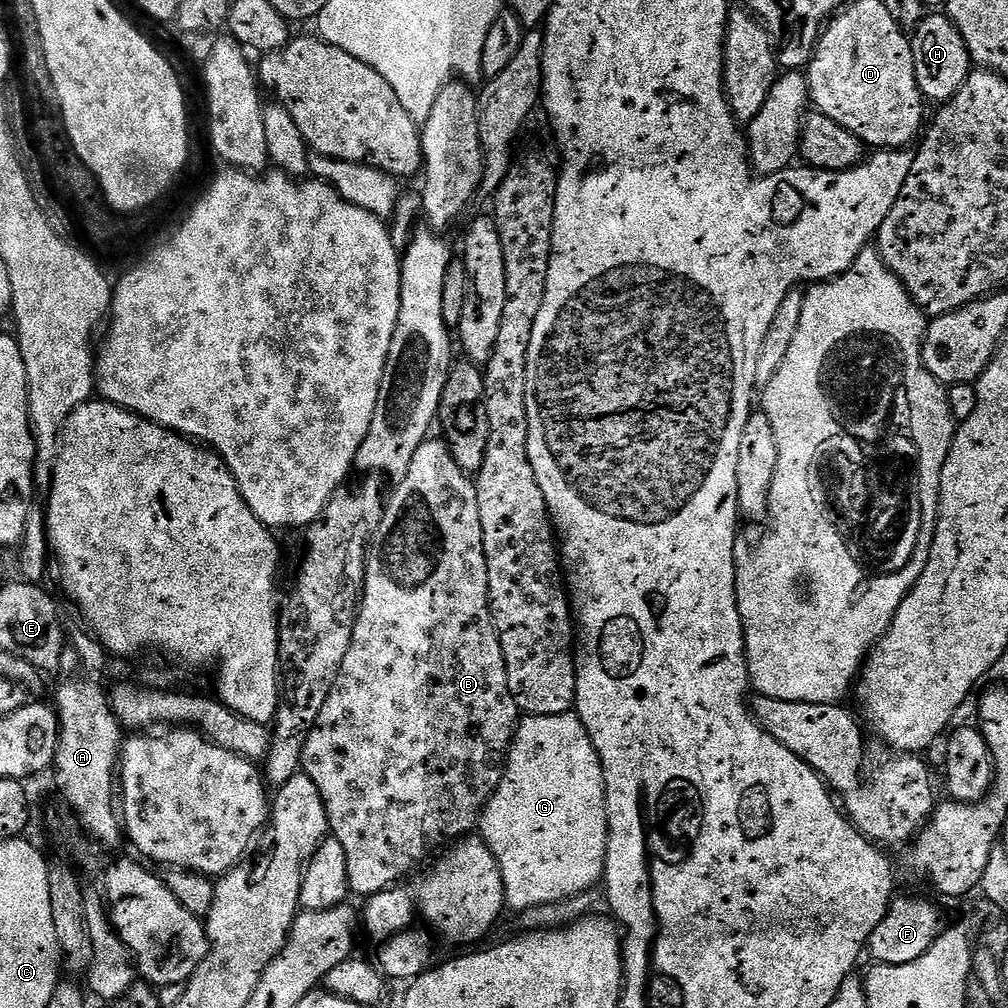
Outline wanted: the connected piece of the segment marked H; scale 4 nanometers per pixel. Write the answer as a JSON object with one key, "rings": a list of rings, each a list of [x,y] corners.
{"rings":[[[925,15],[924,19],[916,25],[910,36],[912,53],[914,54],[914,70],[916,81],[920,87],[920,94],[925,101],[943,102],[954,98],[958,90],[966,82],[969,72],[973,71],[974,65],[971,56],[968,55],[968,47],[958,34],[954,22],[947,15]]]}

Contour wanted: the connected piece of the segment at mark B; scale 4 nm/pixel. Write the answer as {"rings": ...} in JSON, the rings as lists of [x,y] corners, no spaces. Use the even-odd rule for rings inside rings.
{"rings":[[[429,438],[422,442],[422,446],[418,446],[418,450],[414,450],[414,459],[410,462],[410,470],[406,474],[406,478],[398,481],[393,488],[396,489],[393,492],[391,489],[390,495],[387,497],[384,505],[382,522],[376,525],[376,531],[372,533],[368,546],[368,561],[366,561],[366,570],[364,571],[364,594],[360,597],[360,613],[356,616],[356,625],[354,626],[354,634],[350,642],[350,650],[346,650],[346,658],[342,658],[342,666],[340,667],[336,684],[332,687],[330,694],[326,698],[326,706],[322,706],[322,710],[318,714],[316,724],[312,727],[312,733],[308,736],[304,753],[300,759],[302,770],[308,775],[310,782],[314,782],[314,786],[318,788],[318,794],[322,796],[322,802],[326,806],[328,831],[331,839],[342,842],[342,850],[346,850],[346,874],[348,875],[349,889],[355,895],[357,892],[361,898],[373,896],[379,892],[384,892],[390,887],[399,885],[403,881],[400,879],[403,876],[410,875],[435,848],[441,847],[440,849],[443,849],[445,846],[451,845],[453,842],[477,831],[480,823],[480,814],[484,811],[484,807],[488,804],[488,799],[494,794],[494,790],[500,785],[500,780],[504,777],[503,767],[506,763],[506,753],[508,747],[512,745],[512,738],[516,734],[518,723],[518,709],[514,702],[514,694],[510,694],[502,646],[500,645],[500,639],[492,621],[492,610],[488,607],[488,567],[486,566],[486,554],[484,553],[484,543],[482,542],[482,522],[478,518],[478,494],[476,493],[473,477],[469,473],[462,471],[458,466],[458,462],[454,462],[447,443],[443,439],[437,438],[435,440],[435,438]]]}

